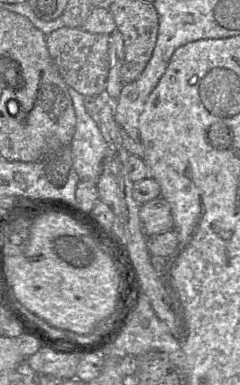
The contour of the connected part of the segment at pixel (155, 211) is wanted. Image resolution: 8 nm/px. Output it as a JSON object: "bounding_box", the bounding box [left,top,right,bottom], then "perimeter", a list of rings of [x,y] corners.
{"bounding_box":[139,197,174,238],"perimeter":[[[162,197],[140,205],[139,219],[142,231],[147,238],[155,237],[174,228],[170,206]]]}

